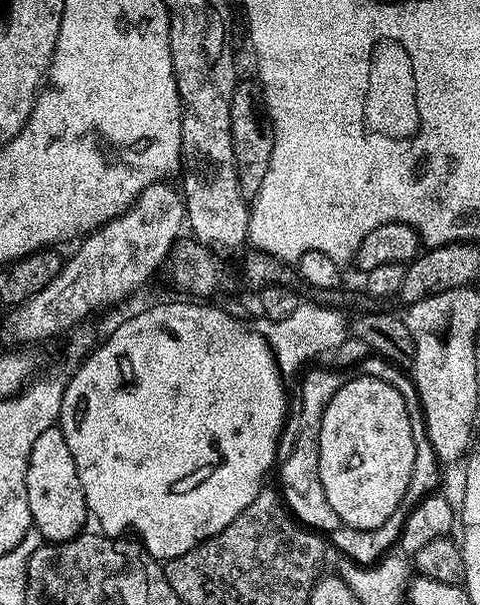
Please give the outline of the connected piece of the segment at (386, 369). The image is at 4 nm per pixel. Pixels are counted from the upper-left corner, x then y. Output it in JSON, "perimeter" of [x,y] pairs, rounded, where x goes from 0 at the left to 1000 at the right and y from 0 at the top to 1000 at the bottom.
{"perimeter":[[[771,587],[752,598],[752,621],[781,623],[800,633],[808,633],[817,640],[825,640],[833,646],[833,653],[846,656],[846,671],[850,673],[850,693],[858,699],[858,726],[867,732],[867,760],[858,765],[858,792],[850,792],[850,812],[842,818],[842,825],[833,831],[829,846],[817,851],[817,858],[808,858],[808,864],[800,864],[781,874],[758,874],[735,883],[738,894],[746,901],[754,901],[754,916],[742,921],[744,932],[777,934],[796,926],[815,912],[813,907],[831,899],[838,886],[838,873],[850,858],[850,851],[871,833],[888,821],[898,820],[915,807],[921,793],[923,770],[917,767],[908,745],[900,739],[900,726],[892,726],[892,712],[888,711],[888,694],[883,693],[883,679],[875,666],[875,653],[871,643],[863,638],[860,621],[844,608],[823,603],[817,597],[802,595],[788,587]]]}

